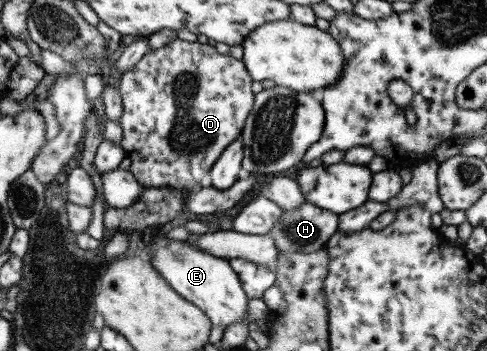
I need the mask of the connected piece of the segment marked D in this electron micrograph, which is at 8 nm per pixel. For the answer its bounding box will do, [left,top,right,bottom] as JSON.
[117,38,254,192]

